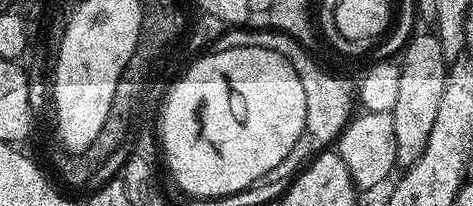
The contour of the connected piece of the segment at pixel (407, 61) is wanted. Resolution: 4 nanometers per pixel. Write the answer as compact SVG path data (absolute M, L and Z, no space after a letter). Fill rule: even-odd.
M435 34L413 35L402 53L399 61L398 102L394 102L394 110L391 112L396 138L396 158L401 165L415 163L426 150L426 142L430 142L430 129L434 126L434 118L438 118L438 106L442 106L442 90L450 71L449 65L444 63L446 57L440 45L440 37Z

